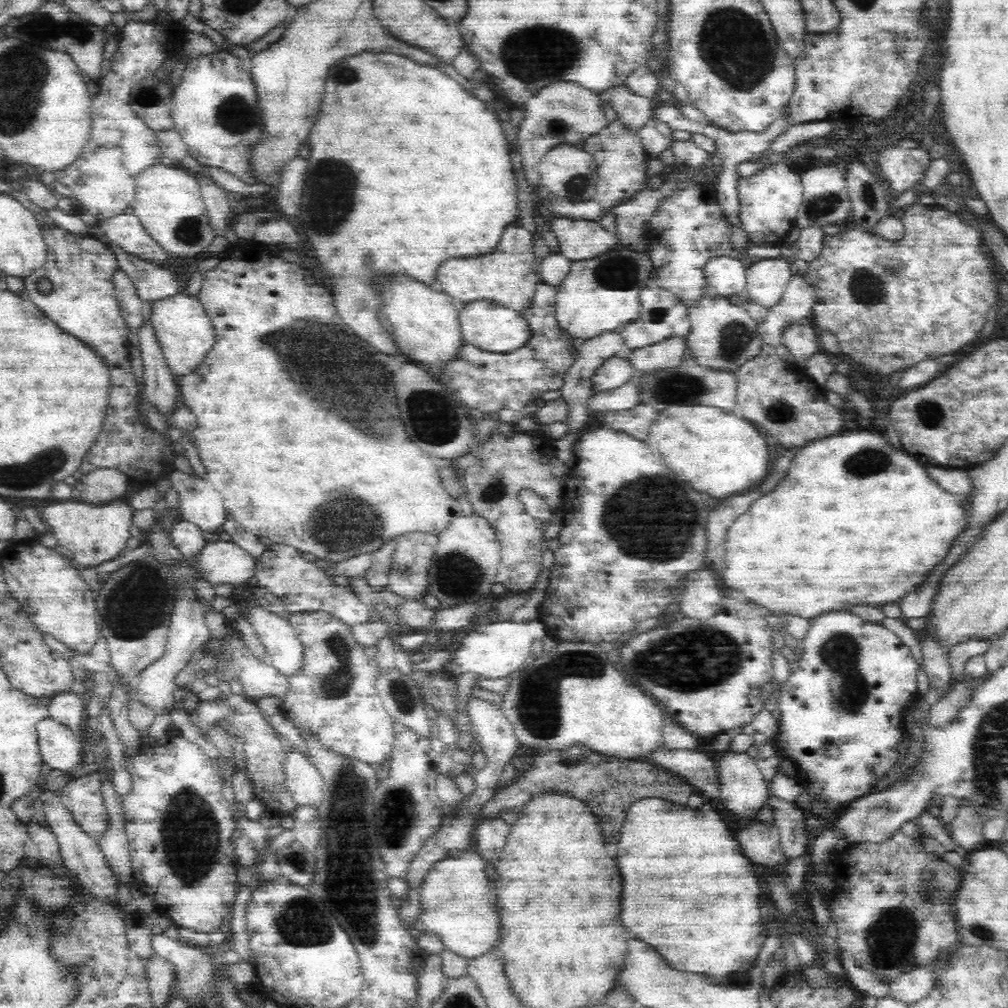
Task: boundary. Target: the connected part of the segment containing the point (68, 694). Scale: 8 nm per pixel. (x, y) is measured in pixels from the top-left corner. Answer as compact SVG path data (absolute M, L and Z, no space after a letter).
M68 690L51 696L49 703L50 717L76 733L84 734L82 722L84 722L84 713L86 713L87 696L80 696L76 691Z

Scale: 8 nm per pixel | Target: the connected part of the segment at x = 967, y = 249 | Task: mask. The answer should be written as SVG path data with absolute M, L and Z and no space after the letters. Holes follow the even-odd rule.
M919 202L912 203L912 206L906 206L899 214L904 221L906 228L905 235L902 240L889 241L884 237L876 237L868 231L854 228L853 226L841 225L840 230L834 235L826 236L822 240L822 248L820 254L814 260L808 261L808 268L800 272L803 277L811 284L814 290L815 300L813 302L813 324L822 328L826 328L838 336L842 344L843 353L849 355L858 361L858 363L868 363L871 368L875 368L882 376L892 373L900 368L907 368L926 356L943 356L950 355L967 344L977 340L981 336L981 331L987 321L987 313L994 303L998 300L998 272L995 265L990 261L990 257L982 251L983 239L981 238L981 230L978 229L967 217L962 214L953 214L946 207L936 206L935 204L922 204ZM861 325L866 325L870 338L870 347L857 345L858 331L862 329Z

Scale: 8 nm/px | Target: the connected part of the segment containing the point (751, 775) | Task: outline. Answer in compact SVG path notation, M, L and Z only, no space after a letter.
M728 749L717 752L715 767L717 778L721 784L722 799L726 809L734 811L744 820L749 821L764 804L769 795L769 783L764 781L764 776L758 769L756 757L750 756L746 751Z

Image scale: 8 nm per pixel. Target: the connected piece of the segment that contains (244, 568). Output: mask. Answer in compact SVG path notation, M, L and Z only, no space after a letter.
M213 536L201 554L201 570L215 584L251 584L256 565L256 558L233 539L217 540Z

